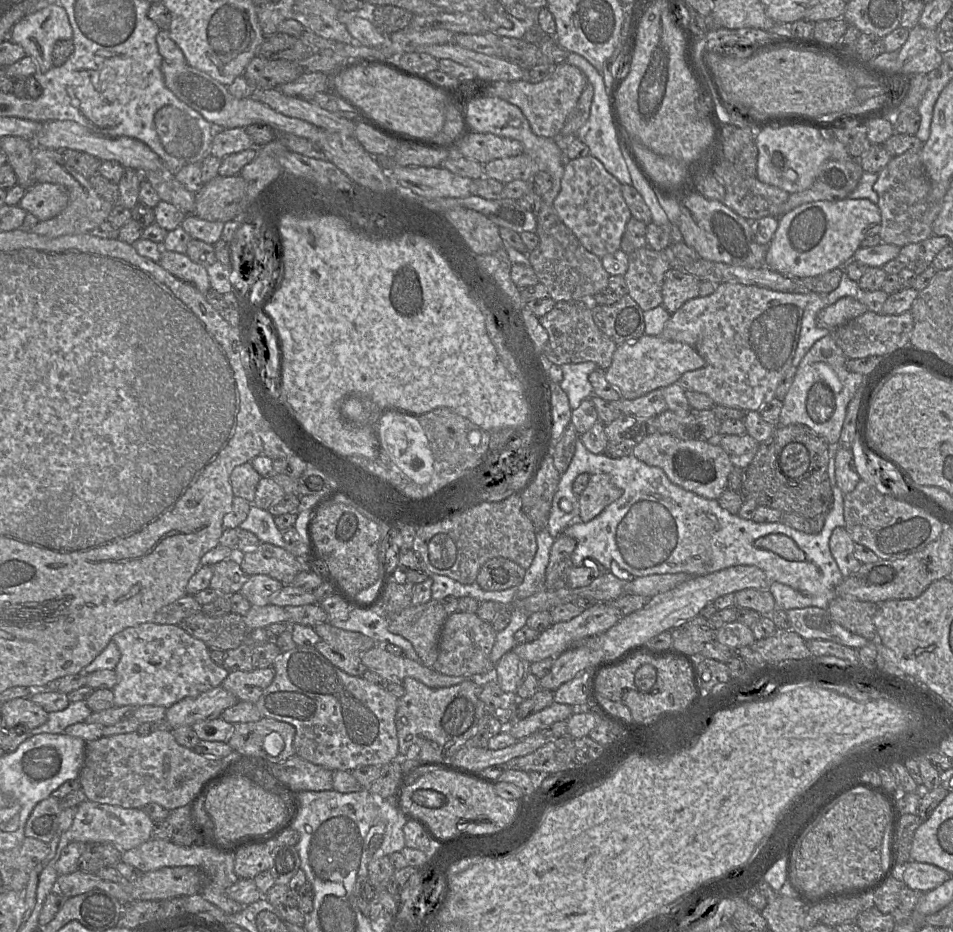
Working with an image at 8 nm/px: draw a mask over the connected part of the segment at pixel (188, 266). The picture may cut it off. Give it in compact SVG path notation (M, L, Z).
M162 249L159 264L175 277L193 284L203 294L211 289L207 268L193 262L186 254Z

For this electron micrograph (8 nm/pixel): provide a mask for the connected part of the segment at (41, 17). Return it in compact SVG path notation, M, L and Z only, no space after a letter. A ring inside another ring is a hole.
M57 2L17 21L9 39L21 45L26 55L37 63L37 71L47 72L52 66L52 51L58 40L72 39L73 30L66 10Z

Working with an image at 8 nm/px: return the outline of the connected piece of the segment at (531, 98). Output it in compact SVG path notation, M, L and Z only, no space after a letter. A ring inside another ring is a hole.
M563 62L557 64L551 74L539 83L532 83L526 79L510 82L510 95L507 101L520 108L536 135L555 138L575 108L587 82L585 74L580 69Z

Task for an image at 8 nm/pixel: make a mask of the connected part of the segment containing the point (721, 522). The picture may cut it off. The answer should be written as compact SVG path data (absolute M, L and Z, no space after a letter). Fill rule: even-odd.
M579 437L572 461L568 469L561 474L558 488L553 497L547 528L553 537L563 533L577 541L575 550L571 555L573 566L582 565L585 558L594 559L603 565L607 572L611 572L623 581L654 574L687 573L692 576L701 576L736 565L756 566L763 570L771 581L769 591L775 599L777 609L788 611L806 607L818 607L827 610L830 602L835 598L836 586L843 580L843 576L829 548L832 531L836 527L845 526L843 512L845 494L837 486L835 478L835 457L838 447L838 443L829 444L828 473L834 496L832 508L826 515L822 531L818 534L806 534L782 522L756 523L752 519L742 519L738 514L731 514L722 508L717 500L703 498L672 483L661 468L649 466L633 454L623 457L609 457L604 453L592 453L585 447L581 437ZM584 472L589 474L607 473L614 484L622 489L622 495L619 499L612 502L588 522L582 521L579 517L579 495L575 494L572 489L576 477ZM562 498L567 498L572 502L572 511L565 512L560 508L559 502ZM768 534L783 534L791 538L804 552L805 560L788 561L771 551L756 547L755 541Z

